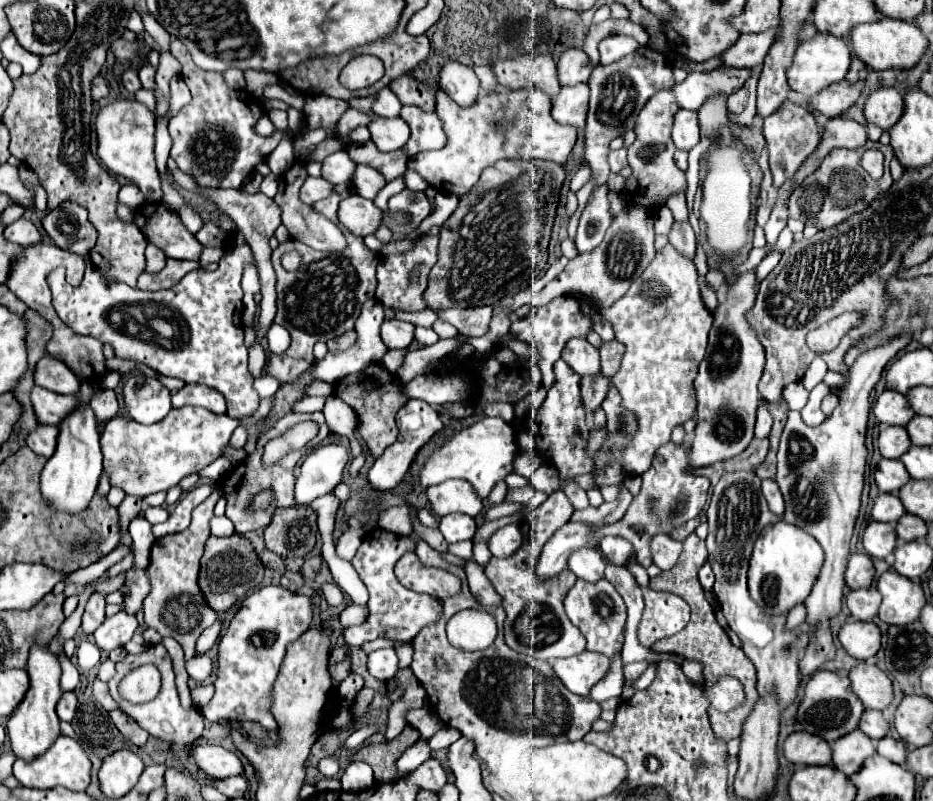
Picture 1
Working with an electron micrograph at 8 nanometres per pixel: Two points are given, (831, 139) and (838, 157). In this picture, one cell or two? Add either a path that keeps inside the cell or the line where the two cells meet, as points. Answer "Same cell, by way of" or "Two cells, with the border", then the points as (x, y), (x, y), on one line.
Two cells, with the border (798, 185), (820, 166), (823, 158), (833, 148), (841, 147), (856, 150), (862, 148), (868, 139)

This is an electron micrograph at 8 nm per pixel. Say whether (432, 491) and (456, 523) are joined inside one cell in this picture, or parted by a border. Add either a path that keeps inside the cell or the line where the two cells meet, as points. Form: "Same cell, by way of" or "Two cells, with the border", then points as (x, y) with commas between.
Two cells, with the border (438, 519), (441, 519), (443, 516), (448, 516), (454, 513), (466, 514), (467, 516), (472, 516), (475, 519)

